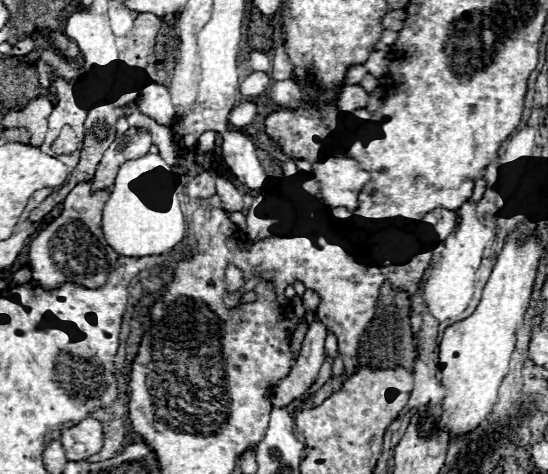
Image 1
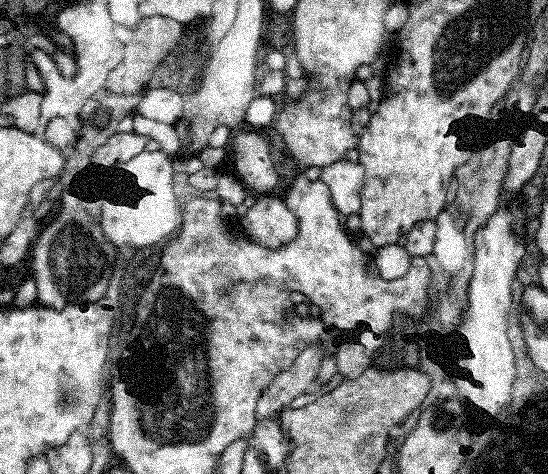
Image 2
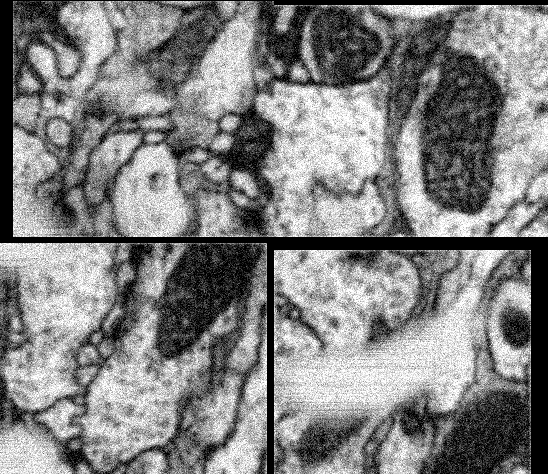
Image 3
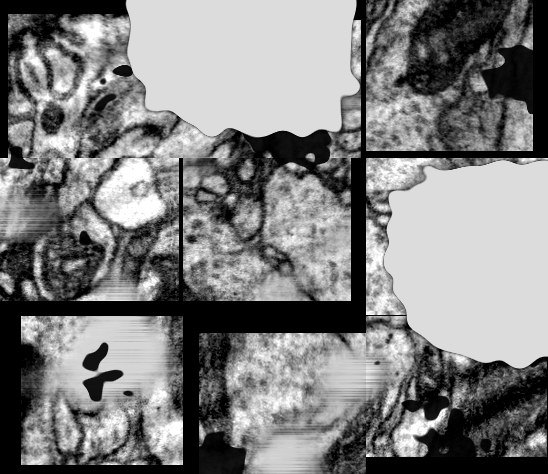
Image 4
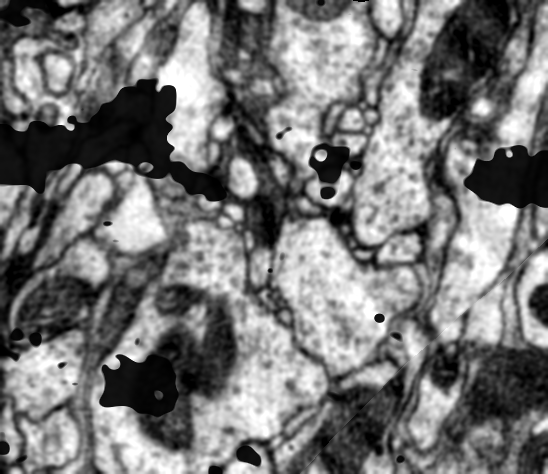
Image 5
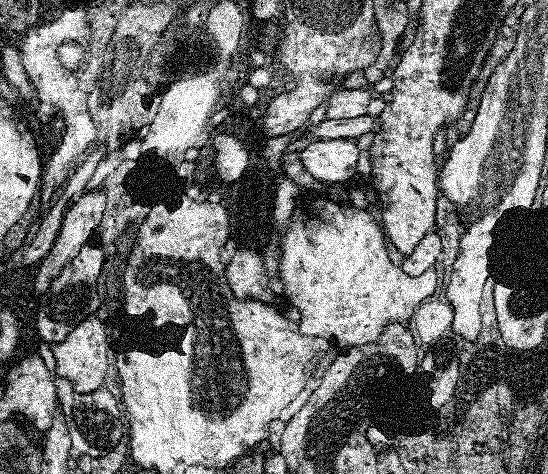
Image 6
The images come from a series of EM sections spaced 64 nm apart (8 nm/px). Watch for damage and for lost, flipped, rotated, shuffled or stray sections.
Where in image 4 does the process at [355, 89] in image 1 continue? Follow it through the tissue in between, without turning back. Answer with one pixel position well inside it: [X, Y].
[353, 119]

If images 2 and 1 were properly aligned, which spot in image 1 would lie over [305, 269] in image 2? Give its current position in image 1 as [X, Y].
[297, 260]

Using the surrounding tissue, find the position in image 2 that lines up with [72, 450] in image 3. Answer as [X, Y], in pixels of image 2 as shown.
[356, 221]

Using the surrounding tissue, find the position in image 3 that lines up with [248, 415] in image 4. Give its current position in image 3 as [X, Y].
[507, 170]

